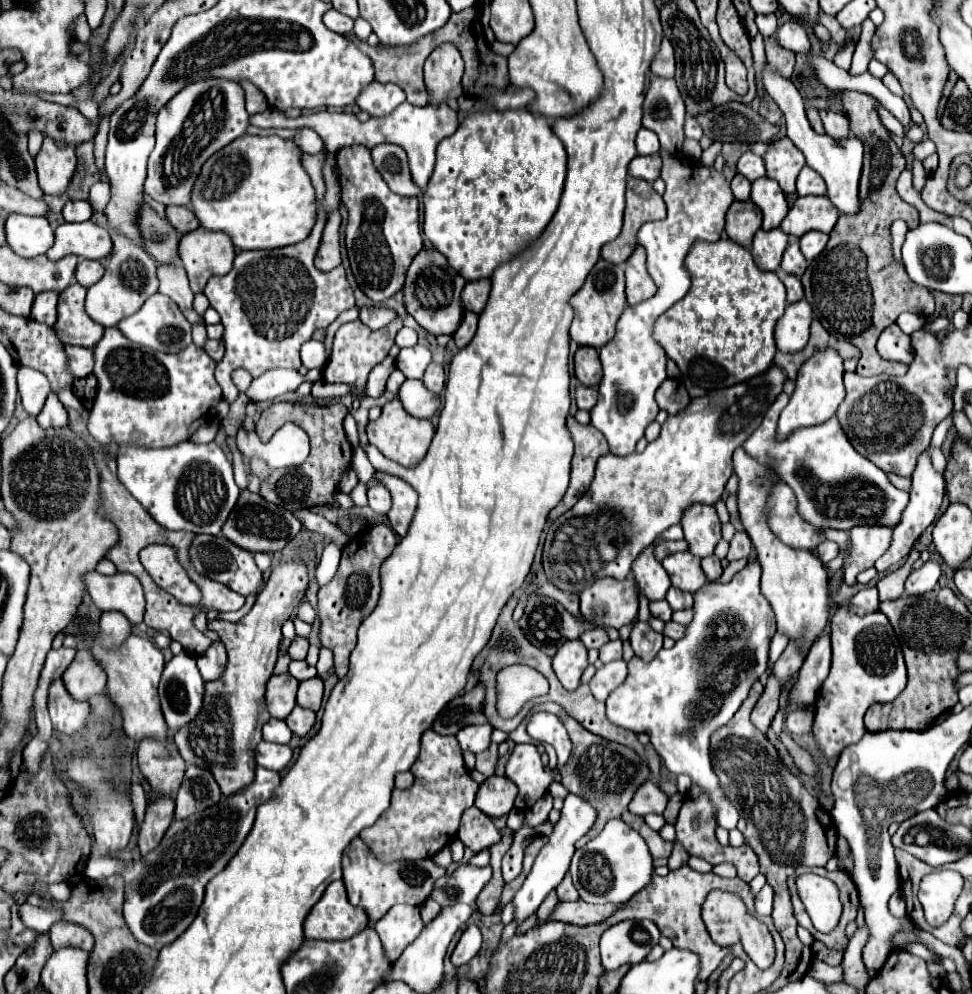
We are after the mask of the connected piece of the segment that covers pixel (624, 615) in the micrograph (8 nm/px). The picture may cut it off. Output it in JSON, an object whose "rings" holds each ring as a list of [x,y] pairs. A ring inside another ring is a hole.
{"rings":[[[612,577],[598,579],[590,589],[580,593],[580,615],[596,627],[620,629],[638,615],[638,589],[632,577],[616,581]]]}

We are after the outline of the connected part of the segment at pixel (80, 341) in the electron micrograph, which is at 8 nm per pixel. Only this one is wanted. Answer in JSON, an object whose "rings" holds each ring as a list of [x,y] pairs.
{"rings":[[[72,283],[60,293],[58,321],[54,327],[64,345],[94,347],[104,335],[104,327],[88,317],[84,309],[84,297],[86,287],[80,283]]]}

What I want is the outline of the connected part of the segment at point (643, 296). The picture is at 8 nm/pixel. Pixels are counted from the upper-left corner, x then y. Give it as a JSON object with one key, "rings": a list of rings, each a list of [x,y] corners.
{"rings":[[[640,245],[626,261],[626,295],[628,305],[638,305],[640,301],[646,301],[648,297],[656,295],[656,285],[646,271],[646,253]]]}

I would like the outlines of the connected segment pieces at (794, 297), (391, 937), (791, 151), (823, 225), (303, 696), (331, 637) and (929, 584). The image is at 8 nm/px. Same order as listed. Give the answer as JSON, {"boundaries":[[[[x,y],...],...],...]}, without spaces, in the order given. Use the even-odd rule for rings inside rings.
{"boundaries":[[[[778,269],[776,273],[778,273],[778,277],[782,279],[782,283],[786,285],[786,303],[790,305],[790,303],[800,301],[800,299],[804,297],[804,291],[802,291],[802,283],[800,283],[800,279],[794,277],[794,275],[784,273],[782,269]]],[[[394,905],[380,921],[374,925],[382,939],[386,957],[396,961],[400,953],[420,935],[424,923],[420,919],[420,907],[414,905]]],[[[778,139],[768,145],[768,151],[762,159],[766,165],[766,175],[778,181],[786,195],[796,193],[796,177],[806,165],[800,149],[788,139]]],[[[798,197],[784,217],[780,229],[788,235],[802,237],[808,231],[822,231],[830,233],[832,227],[836,225],[840,213],[836,211],[834,205],[830,205],[828,197]]],[[[314,677],[314,679],[308,679],[308,681],[300,683],[298,705],[306,707],[306,709],[312,709],[312,711],[318,711],[320,705],[322,705],[322,691],[324,691],[324,685],[322,685],[320,677]]],[[[374,525],[368,533],[354,537],[344,549],[342,549],[342,559],[338,573],[334,579],[320,587],[318,591],[318,619],[320,619],[320,629],[318,637],[324,647],[332,649],[334,653],[334,669],[338,679],[342,679],[348,673],[348,659],[350,653],[356,645],[356,631],[362,623],[364,617],[368,617],[380,597],[380,565],[382,561],[394,551],[398,543],[396,533],[388,525]]],[[[930,559],[926,561],[920,569],[912,571],[912,575],[908,575],[906,579],[906,593],[908,595],[924,595],[928,591],[932,591],[938,583],[938,577],[940,577],[940,561],[936,559]]]]}

